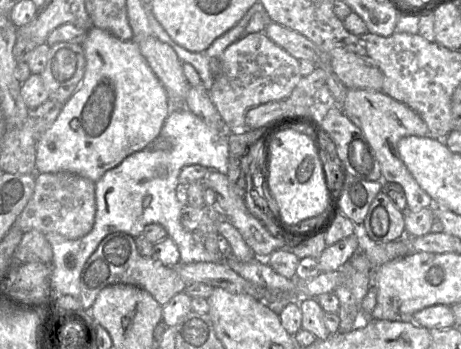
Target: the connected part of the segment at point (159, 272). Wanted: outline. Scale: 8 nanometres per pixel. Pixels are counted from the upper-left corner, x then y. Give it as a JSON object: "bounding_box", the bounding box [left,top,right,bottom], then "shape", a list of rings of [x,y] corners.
{"bounding_box":[80,232,185,310],"shape":[[[114,232],[106,236],[88,258],[80,274],[80,301],[83,310],[89,310],[99,292],[111,284],[130,284],[148,291],[161,305],[185,290],[185,283],[175,267],[166,266],[153,257],[139,254],[135,238],[124,232]]]}

